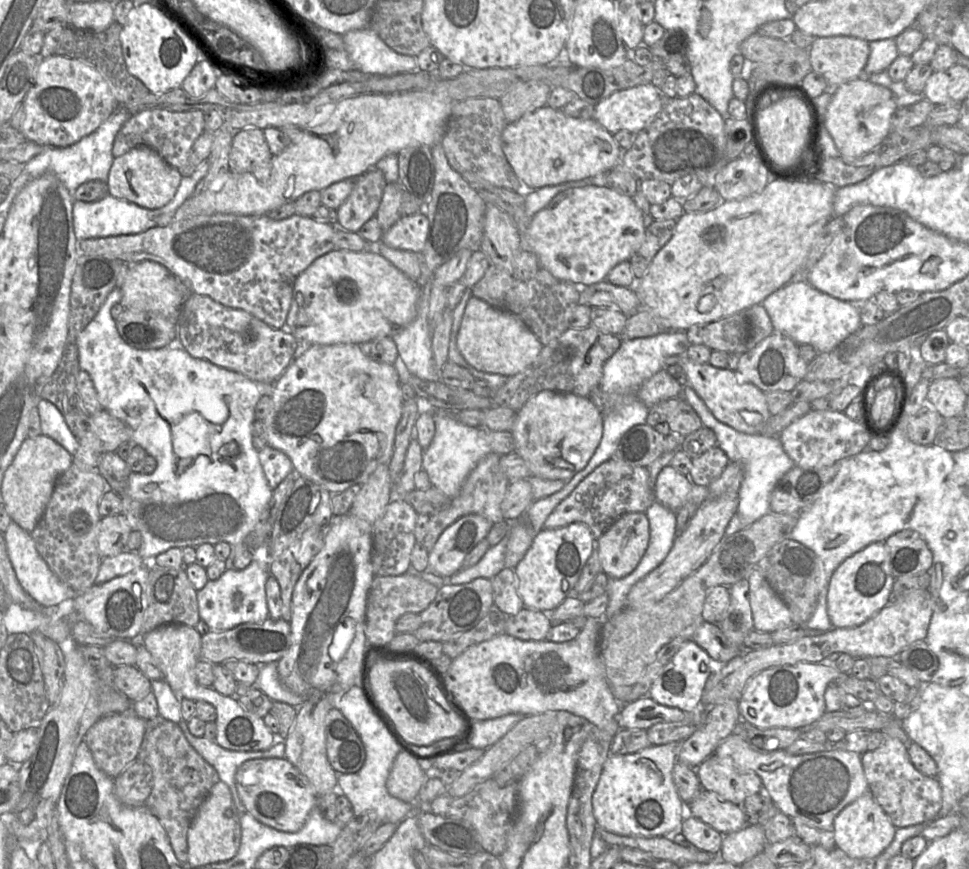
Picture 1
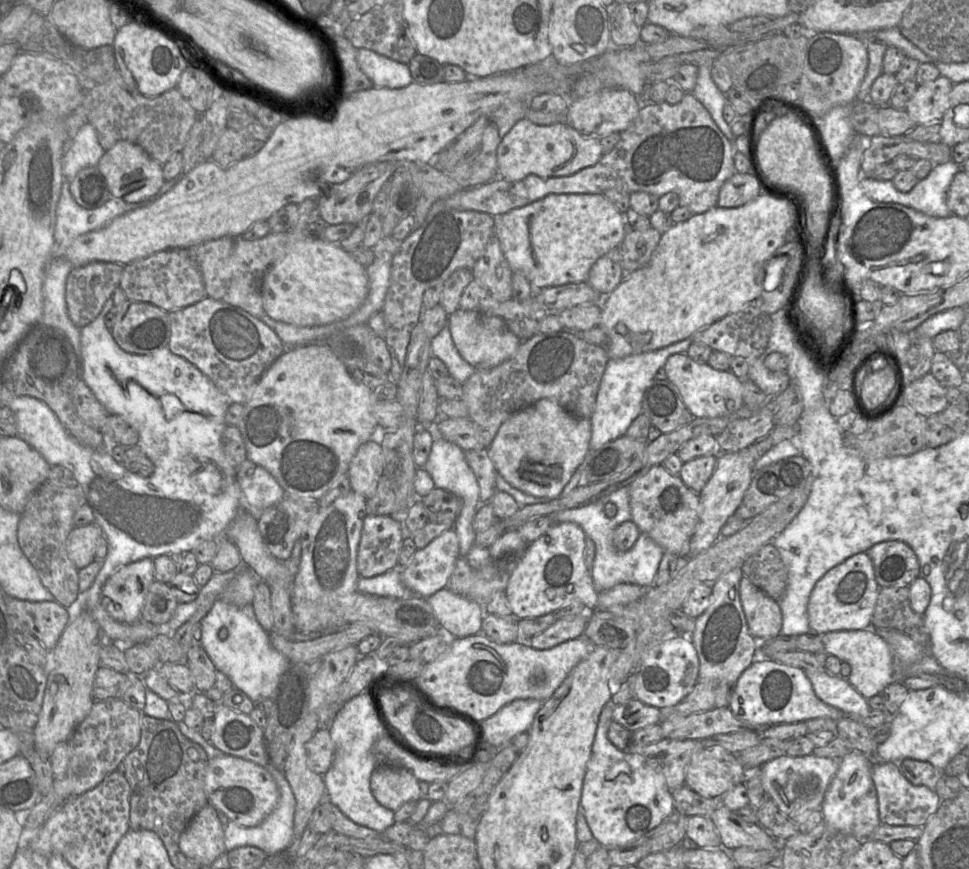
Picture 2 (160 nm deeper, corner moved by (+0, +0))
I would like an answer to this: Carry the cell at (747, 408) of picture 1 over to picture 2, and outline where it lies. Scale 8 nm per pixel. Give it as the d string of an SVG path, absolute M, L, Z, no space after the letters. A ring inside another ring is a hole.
M687 353L670 355L664 369L667 379L677 387L684 404L694 418L723 417L737 411L744 405L742 379L735 376L730 370L716 370L708 363L694 361Z

